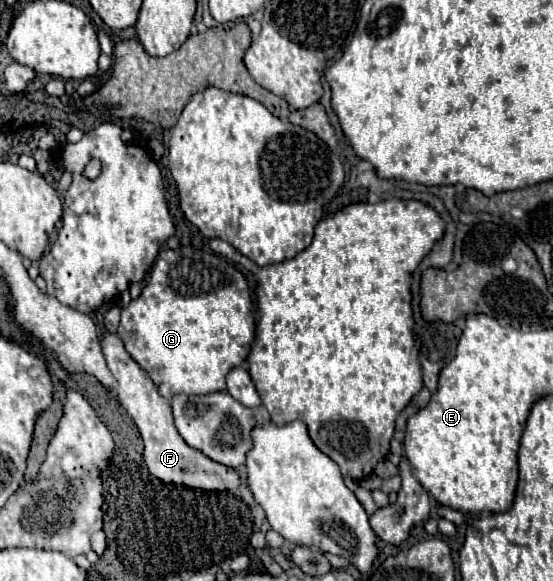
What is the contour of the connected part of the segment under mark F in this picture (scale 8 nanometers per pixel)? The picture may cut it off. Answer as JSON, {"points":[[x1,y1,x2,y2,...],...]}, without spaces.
{"points":[[105,332,101,338,101,348,105,354,107,366,117,380,117,398,119,398,121,406,127,410,127,414,133,418,133,422,139,426,139,432,141,432,141,438,145,444,143,458,145,458,149,472,163,482,185,484,185,486,197,488,197,490,237,488,241,482,239,472,209,460,207,456,203,456,201,452,197,452,185,444,185,440,179,436,179,432,173,424,171,402,165,400,157,392,157,388,153,386,153,382,145,374,145,370,141,370,141,366,137,366,137,362,129,356,129,352,125,350,125,344,121,342,121,336,117,332]]}

